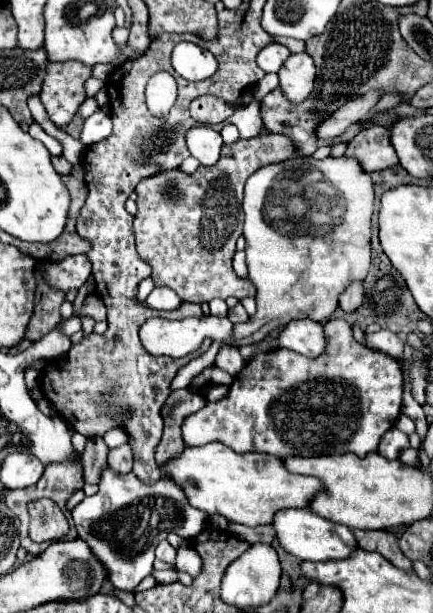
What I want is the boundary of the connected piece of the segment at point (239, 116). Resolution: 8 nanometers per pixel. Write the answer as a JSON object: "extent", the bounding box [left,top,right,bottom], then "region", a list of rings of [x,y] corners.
{"extent":[214,102,262,138],"region":[[[254,102],[254,106],[250,104],[250,108],[240,108],[236,110],[226,122],[222,124],[214,124],[214,130],[222,130],[226,124],[234,124],[240,130],[242,138],[254,138],[260,134],[262,130],[262,118],[260,118],[260,104]]]}

